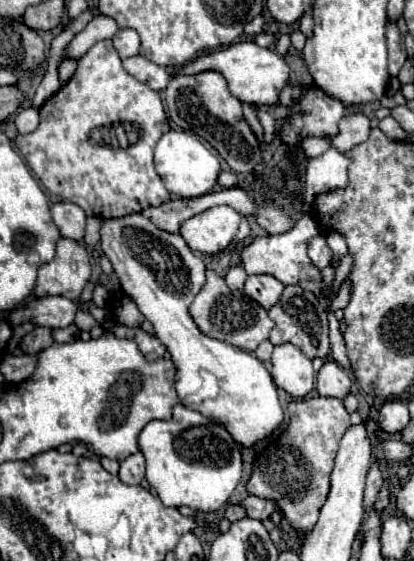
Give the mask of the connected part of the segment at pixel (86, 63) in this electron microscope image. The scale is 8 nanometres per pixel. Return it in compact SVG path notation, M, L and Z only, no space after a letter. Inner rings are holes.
M109 39L93 45L81 59L75 75L39 109L41 123L31 133L19 133L17 149L27 159L31 171L39 177L51 195L53 203L69 201L79 205L87 217L121 217L143 211L153 205L163 205L171 199L161 177L153 167L153 149L163 133L169 131L167 115L157 91L129 75ZM101 127L101 145L91 139L91 131Z

